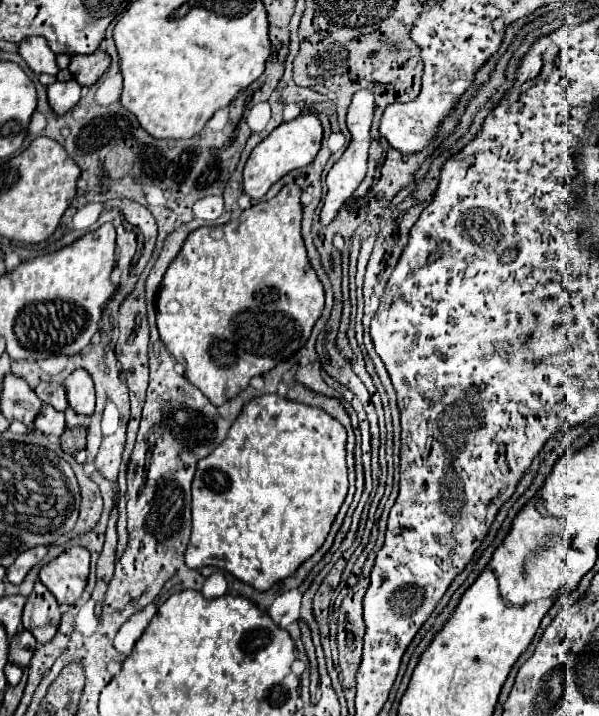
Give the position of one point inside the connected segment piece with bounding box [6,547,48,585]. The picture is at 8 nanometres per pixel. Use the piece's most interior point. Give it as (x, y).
(19, 569)

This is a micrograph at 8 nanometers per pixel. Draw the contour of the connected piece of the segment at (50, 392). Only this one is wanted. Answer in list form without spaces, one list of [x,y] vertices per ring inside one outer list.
[[[40,383],[36,387],[36,395],[52,405],[56,411],[66,411],[68,409],[68,399],[66,399],[66,391],[64,391],[64,385],[60,383]]]

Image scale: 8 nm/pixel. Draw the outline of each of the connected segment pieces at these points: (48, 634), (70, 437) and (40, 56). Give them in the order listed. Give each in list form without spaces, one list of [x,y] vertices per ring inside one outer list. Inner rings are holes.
[[[36,581],[34,593],[28,597],[24,605],[22,623],[24,623],[24,629],[30,631],[38,643],[50,641],[58,631],[60,605],[40,581]]]
[[[84,427],[66,429],[60,437],[60,445],[68,455],[76,455],[78,451],[86,449],[86,429]]]
[[[28,37],[18,45],[18,53],[24,57],[24,61],[28,63],[28,67],[36,73],[48,73],[48,75],[56,75],[58,73],[58,65],[56,65],[56,55],[50,51],[46,39],[42,37]]]

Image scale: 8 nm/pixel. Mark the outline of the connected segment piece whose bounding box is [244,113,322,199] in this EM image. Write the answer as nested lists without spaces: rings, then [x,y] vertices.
[[[302,113],[300,117],[276,127],[260,145],[254,147],[254,151],[246,161],[244,193],[250,195],[252,199],[262,199],[268,193],[268,189],[286,173],[302,169],[308,163],[312,163],[316,153],[320,151],[320,141],[322,141],[322,123],[314,113]]]

